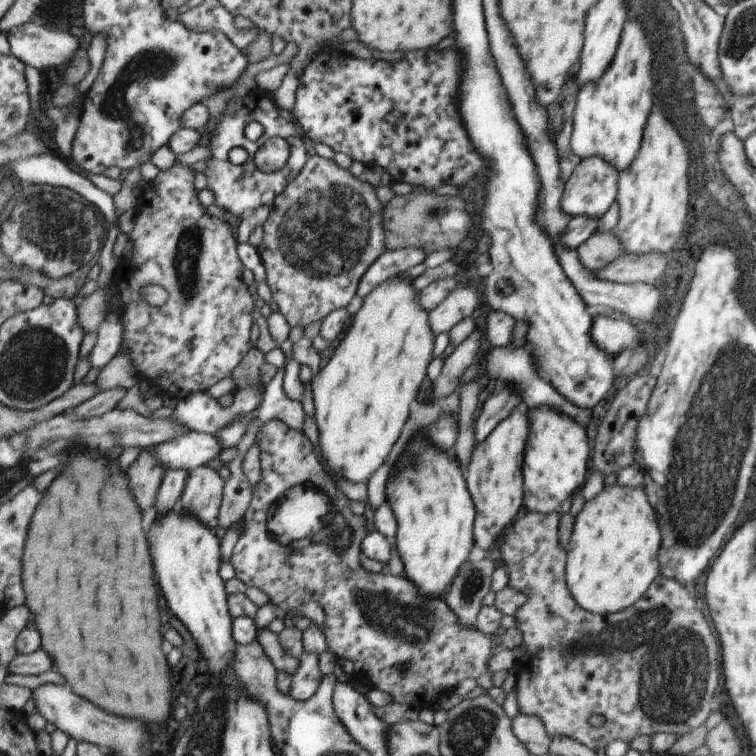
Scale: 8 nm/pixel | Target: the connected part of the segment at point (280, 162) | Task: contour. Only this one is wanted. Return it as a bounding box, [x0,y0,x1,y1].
[252,136,290,173]

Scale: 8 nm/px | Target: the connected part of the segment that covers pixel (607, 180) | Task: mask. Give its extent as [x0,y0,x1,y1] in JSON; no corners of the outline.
[560,156,619,219]

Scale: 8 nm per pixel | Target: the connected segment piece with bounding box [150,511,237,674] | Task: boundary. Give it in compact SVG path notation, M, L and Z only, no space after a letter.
M182 511L168 512L152 522L152 554L154 570L158 570L158 584L166 596L172 612L190 630L192 638L200 644L204 658L210 664L210 672L220 674L224 668L234 664L234 648L237 642L232 638L232 618L226 604L224 580L220 578L220 544L216 534L202 522Z

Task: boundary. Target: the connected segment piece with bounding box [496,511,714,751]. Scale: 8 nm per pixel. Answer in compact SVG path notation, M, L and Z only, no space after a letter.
M530 512L518 518L499 543L498 564L508 568L508 585L524 594L526 602L516 610L516 628L522 634L525 654L514 664L516 671L515 697L519 713L538 716L546 728L548 740L554 736L572 738L592 751L605 750L612 740L630 743L638 736L657 733L682 736L704 724L710 716L710 704L704 702L708 678L708 644L714 636L706 616L676 580L664 574L654 580L642 602L624 611L600 616L583 610L570 596L564 580L566 552L558 542L558 514Z

